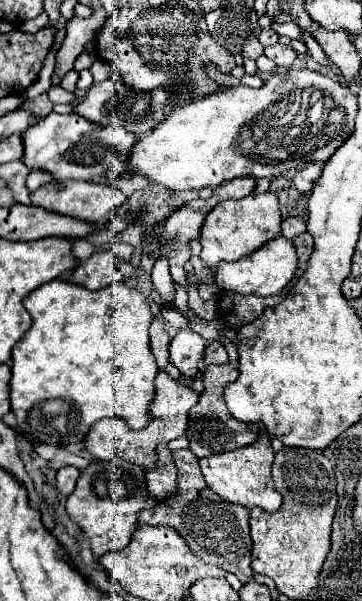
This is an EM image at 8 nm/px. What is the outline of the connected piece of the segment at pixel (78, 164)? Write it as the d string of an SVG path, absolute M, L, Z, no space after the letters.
M49 114L23 134L23 162L29 168L51 172L55 180L99 180L111 172L115 172L115 178L121 178L127 172L127 158L137 140L135 134L127 132L119 124L95 126L95 122L83 120L79 114Z

